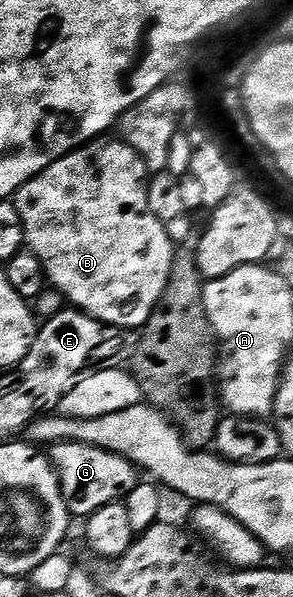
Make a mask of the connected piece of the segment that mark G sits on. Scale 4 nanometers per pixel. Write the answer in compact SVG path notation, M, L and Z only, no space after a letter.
M56 442L49 447L48 457L54 463L54 470L58 474L58 483L62 489L62 495L67 508L75 519L85 520L95 514L104 504L117 502L123 496L132 492L132 488L140 481L140 471L134 463L119 454L113 454L107 450L101 450L95 446L89 446L83 442Z

